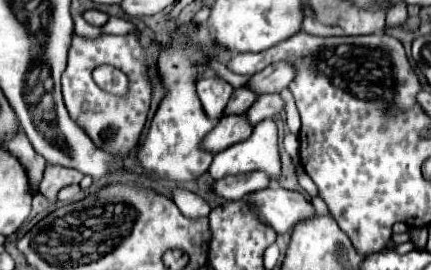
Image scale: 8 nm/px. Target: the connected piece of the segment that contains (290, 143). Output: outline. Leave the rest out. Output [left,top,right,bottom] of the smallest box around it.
[283,133,299,161]

